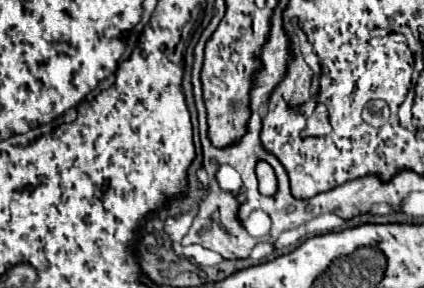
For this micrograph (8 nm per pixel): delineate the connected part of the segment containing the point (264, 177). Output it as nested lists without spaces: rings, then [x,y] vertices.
[[[259,160],[255,174],[257,174],[257,180],[259,180],[259,192],[263,192],[265,196],[273,196],[277,192],[277,176],[275,176],[273,168],[267,162]]]

